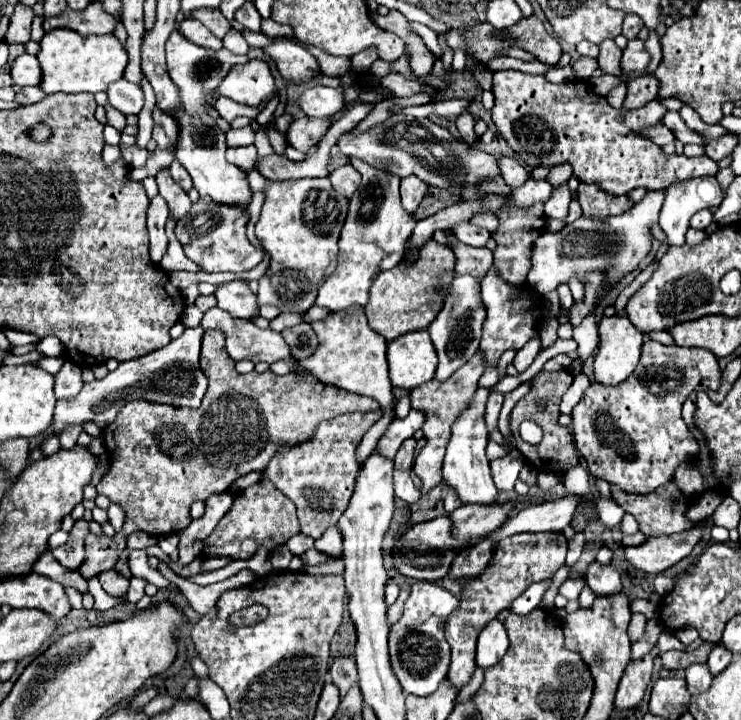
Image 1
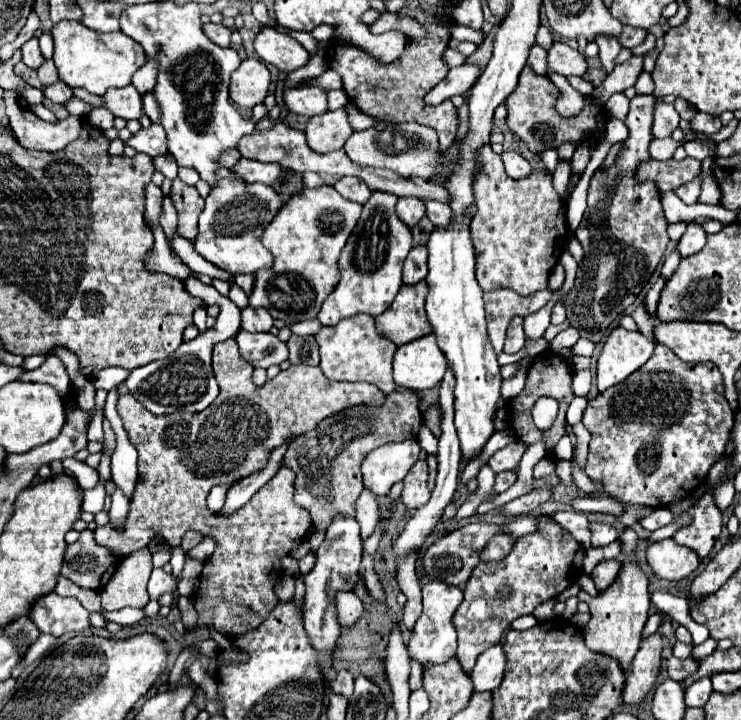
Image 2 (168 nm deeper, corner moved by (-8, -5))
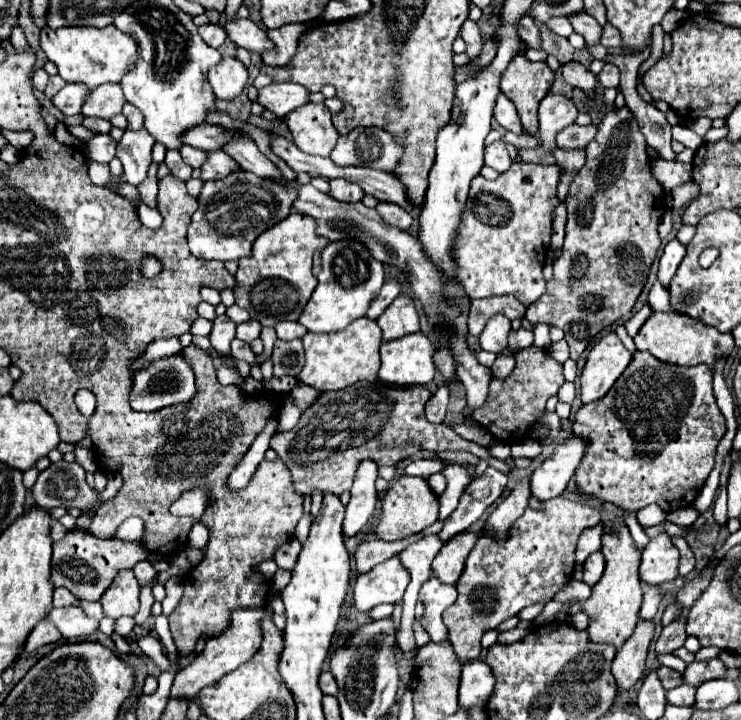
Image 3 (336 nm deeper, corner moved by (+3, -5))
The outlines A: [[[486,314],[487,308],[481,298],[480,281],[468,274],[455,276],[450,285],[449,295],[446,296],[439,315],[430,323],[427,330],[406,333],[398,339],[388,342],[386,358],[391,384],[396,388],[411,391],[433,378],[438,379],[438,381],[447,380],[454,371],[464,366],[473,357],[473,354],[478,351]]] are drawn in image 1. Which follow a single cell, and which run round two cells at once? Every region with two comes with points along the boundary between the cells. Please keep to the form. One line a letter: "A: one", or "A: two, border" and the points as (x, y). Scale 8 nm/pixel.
A: two, border (425, 330), (428, 332), (437, 356), (435, 377)

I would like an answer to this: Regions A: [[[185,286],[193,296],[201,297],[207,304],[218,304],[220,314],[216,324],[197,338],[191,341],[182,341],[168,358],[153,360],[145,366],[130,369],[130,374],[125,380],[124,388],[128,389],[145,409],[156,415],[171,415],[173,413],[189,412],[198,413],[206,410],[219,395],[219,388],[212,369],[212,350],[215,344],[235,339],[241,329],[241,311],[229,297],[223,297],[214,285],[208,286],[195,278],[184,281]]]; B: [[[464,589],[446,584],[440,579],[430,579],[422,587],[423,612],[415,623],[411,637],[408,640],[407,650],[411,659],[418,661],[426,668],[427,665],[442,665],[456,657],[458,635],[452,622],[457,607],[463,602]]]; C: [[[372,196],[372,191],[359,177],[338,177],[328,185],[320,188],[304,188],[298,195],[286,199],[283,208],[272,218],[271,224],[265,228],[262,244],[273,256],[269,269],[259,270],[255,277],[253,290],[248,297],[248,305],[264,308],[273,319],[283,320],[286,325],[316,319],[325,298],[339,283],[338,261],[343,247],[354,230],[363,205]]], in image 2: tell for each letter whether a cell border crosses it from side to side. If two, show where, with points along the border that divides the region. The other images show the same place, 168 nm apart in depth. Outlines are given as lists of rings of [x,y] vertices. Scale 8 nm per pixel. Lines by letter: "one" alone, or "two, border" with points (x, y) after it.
A: one
B: one
C: two, border (331, 183), (331, 186), (347, 200), (358, 202), (362, 205)

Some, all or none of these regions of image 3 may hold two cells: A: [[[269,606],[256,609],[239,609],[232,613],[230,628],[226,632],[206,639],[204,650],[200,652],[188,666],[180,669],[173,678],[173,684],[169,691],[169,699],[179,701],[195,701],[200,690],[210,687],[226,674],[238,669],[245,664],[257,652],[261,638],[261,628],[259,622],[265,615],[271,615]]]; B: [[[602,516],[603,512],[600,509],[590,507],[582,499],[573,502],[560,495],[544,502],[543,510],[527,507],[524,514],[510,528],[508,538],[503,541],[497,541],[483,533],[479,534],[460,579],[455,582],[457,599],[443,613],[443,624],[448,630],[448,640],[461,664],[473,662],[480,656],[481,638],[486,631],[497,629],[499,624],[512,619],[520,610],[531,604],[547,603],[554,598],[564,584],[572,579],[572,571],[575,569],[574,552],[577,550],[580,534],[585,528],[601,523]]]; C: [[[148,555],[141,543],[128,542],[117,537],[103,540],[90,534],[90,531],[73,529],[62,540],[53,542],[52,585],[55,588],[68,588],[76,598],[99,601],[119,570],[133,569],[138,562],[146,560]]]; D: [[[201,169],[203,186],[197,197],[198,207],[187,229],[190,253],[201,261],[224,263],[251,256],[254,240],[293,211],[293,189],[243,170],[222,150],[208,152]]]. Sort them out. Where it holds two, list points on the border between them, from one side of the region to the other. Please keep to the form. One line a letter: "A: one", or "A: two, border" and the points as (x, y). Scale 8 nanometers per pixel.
A: one
B: one
C: one
D: two, border (242, 170), (238, 170), (221, 179), (203, 181)

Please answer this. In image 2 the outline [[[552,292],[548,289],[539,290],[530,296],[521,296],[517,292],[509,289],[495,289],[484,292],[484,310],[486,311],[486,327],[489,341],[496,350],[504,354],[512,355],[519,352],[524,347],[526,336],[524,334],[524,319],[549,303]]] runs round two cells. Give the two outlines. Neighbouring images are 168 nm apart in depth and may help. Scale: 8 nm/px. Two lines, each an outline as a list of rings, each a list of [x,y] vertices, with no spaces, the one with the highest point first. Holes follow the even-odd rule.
[[[495,289],[484,292],[484,310],[486,311],[486,327],[489,341],[500,353],[504,346],[507,327],[514,316],[524,318],[541,310],[549,303],[552,292],[548,289],[539,290],[530,296],[521,296],[509,289]]]
[[[514,316],[507,327],[502,352],[508,355],[516,354],[524,347],[525,342],[526,336],[524,334],[524,318]]]

